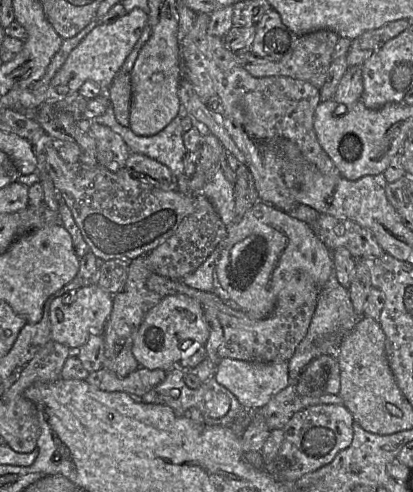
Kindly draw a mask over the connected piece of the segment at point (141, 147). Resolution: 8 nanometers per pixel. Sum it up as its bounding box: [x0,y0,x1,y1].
[91,104,187,177]

